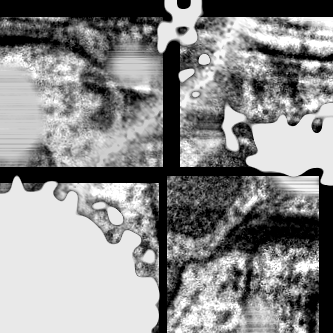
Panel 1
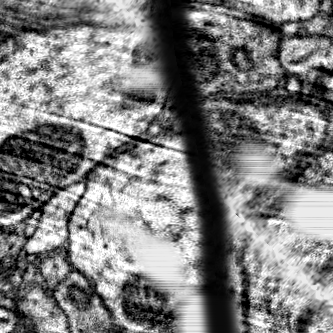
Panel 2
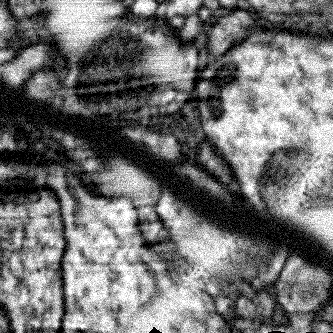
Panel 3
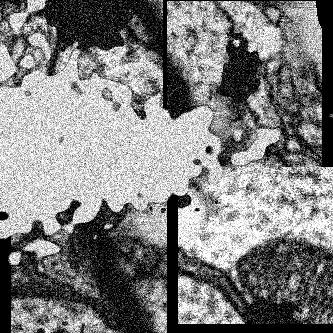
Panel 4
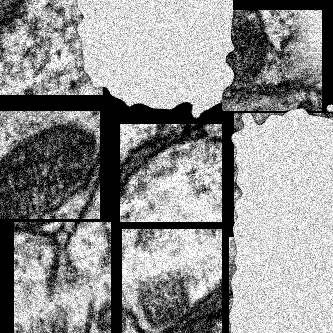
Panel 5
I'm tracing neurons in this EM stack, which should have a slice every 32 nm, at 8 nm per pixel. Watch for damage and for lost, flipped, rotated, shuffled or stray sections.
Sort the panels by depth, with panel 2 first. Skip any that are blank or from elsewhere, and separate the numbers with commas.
2, 1, 3, 4, 5

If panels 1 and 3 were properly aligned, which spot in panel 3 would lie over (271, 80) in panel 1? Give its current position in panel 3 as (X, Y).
(47, 70)

